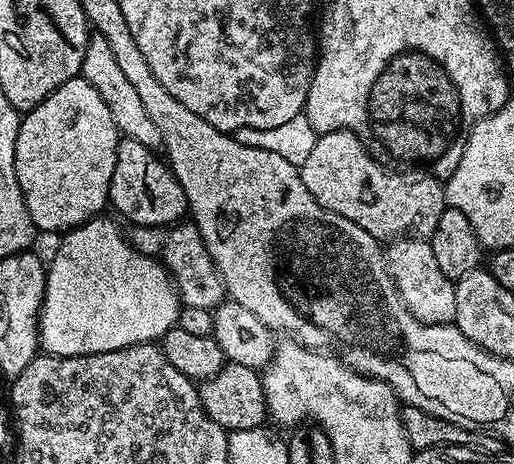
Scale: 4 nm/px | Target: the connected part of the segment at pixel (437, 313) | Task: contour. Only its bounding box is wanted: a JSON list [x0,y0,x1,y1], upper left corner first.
[386,236,455,325]

